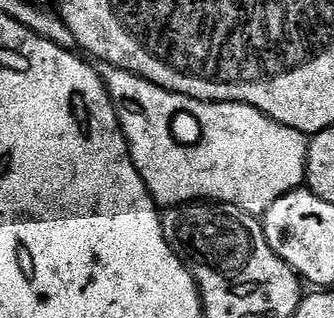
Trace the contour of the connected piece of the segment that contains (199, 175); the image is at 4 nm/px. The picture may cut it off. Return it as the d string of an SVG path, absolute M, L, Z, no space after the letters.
M103 64L98 71L119 117L119 126L127 138L133 164L145 180L156 206L170 208L186 206L188 202L228 202L247 214L261 216L280 196L304 185L308 135L274 122L244 102L202 102L169 92L116 66Z

